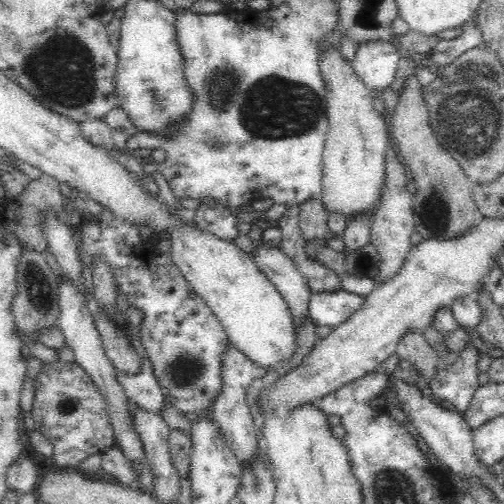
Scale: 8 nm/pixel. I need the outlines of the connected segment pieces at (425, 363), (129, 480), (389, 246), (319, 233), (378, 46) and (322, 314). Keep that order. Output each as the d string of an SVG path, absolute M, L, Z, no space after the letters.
M406 334L398 342L396 353L400 360L408 361L418 371L420 385L431 385L431 380L439 369L437 354L430 347L423 334Z
M116 440L113 446L106 448L101 453L101 468L122 487L140 490L139 484L137 484L137 470L133 468L133 464L118 447Z
M390 144L385 154L385 186L381 190L380 204L371 224L371 243L378 249L380 255L378 272L374 276L377 284L384 282L386 278L392 278L392 274L400 268L400 264L408 256L408 248L411 246L410 236L414 233L414 223L412 196L405 187L408 179L408 168L400 160L395 147Z
M310 199L298 204L300 207L299 227L304 238L324 238L329 230L328 214L329 211L321 200Z
M366 40L357 45L351 65L368 89L381 92L394 82L403 53L393 41Z
M342 289L326 293L313 293L308 306L310 321L315 326L338 326L349 320L354 312L362 308L364 299L364 296Z

